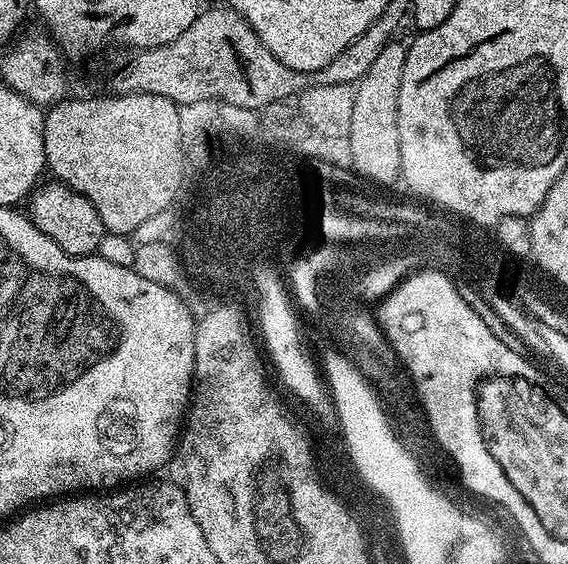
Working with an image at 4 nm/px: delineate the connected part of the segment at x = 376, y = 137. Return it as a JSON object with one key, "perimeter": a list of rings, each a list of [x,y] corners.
{"perimeter":[[[392,40],[381,53],[377,60],[373,60],[369,72],[365,72],[363,79],[355,86],[355,99],[353,100],[353,120],[349,124],[349,132],[346,141],[351,142],[351,158],[355,161],[354,169],[364,179],[372,178],[375,182],[400,181],[401,148],[399,147],[399,129],[397,128],[397,104],[399,103],[399,85],[401,84],[401,72],[405,72],[405,56],[408,43],[406,41]]]}

